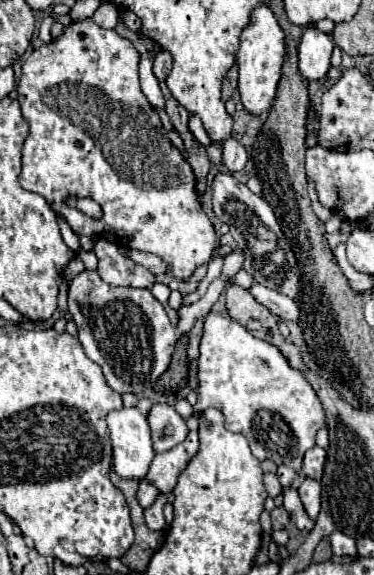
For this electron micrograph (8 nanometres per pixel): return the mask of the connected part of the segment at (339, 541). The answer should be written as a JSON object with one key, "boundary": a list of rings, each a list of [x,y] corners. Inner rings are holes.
{"boundary":[[[336,531],[336,533],[332,533],[330,543],[332,543],[334,555],[350,555],[350,557],[356,557],[356,541],[350,535],[344,535],[344,533]]]}

